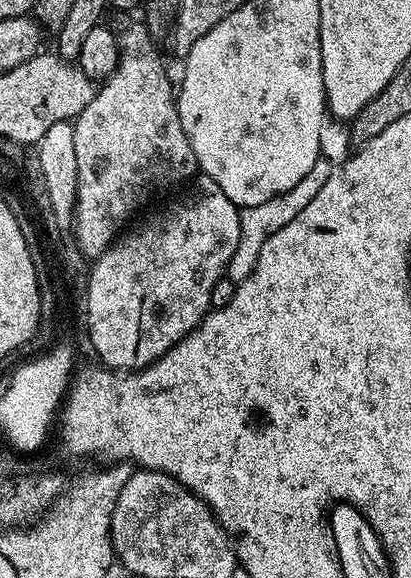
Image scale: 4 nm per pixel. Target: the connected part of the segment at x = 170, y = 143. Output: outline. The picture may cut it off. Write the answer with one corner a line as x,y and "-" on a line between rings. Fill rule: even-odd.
137,21
137,23
128,24
123,31
120,31
118,35
118,46
122,48
122,57
118,61
117,71
112,72
110,78
105,80
105,82
95,90
92,101
88,101
88,105
72,123
75,131
76,158
77,164
79,165
78,199
75,202
72,236
74,235
75,241
78,242
79,249
83,252
78,251
81,252
86,259
88,257
87,260
90,261
97,259
99,255
102,255
109,249
111,243
119,238
120,232
127,226
125,223
128,222
157,191
162,191
165,187
172,186
173,183
182,183
185,179
187,179
187,181
193,180
198,171
198,162
192,153
192,145
188,145
188,137
180,125
178,105
176,102
176,87
175,84
170,84
170,79
166,76
166,67
162,64
162,59
158,56
157,49
154,48
154,46
156,46
154,36
152,36
145,23

